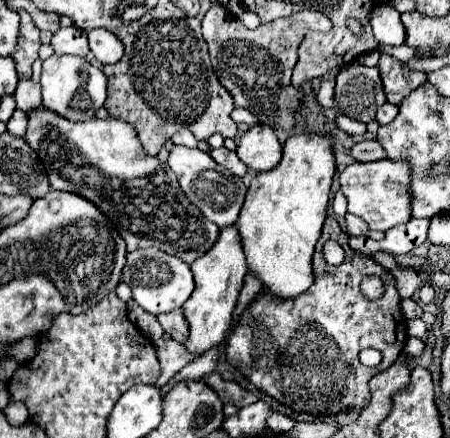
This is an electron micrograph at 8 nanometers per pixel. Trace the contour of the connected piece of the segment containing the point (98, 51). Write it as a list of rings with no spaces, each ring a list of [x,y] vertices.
[[[95,29],[95,31],[89,31],[87,35],[89,35],[91,53],[101,63],[117,63],[125,55],[125,45],[121,45],[121,41],[113,37],[113,33],[105,29]]]

